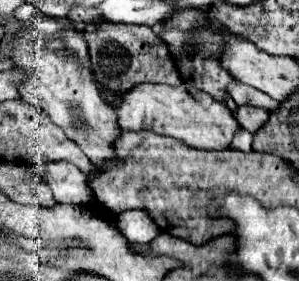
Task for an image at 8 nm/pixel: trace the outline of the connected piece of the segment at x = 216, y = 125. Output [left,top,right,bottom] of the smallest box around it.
[112,83,238,149]

